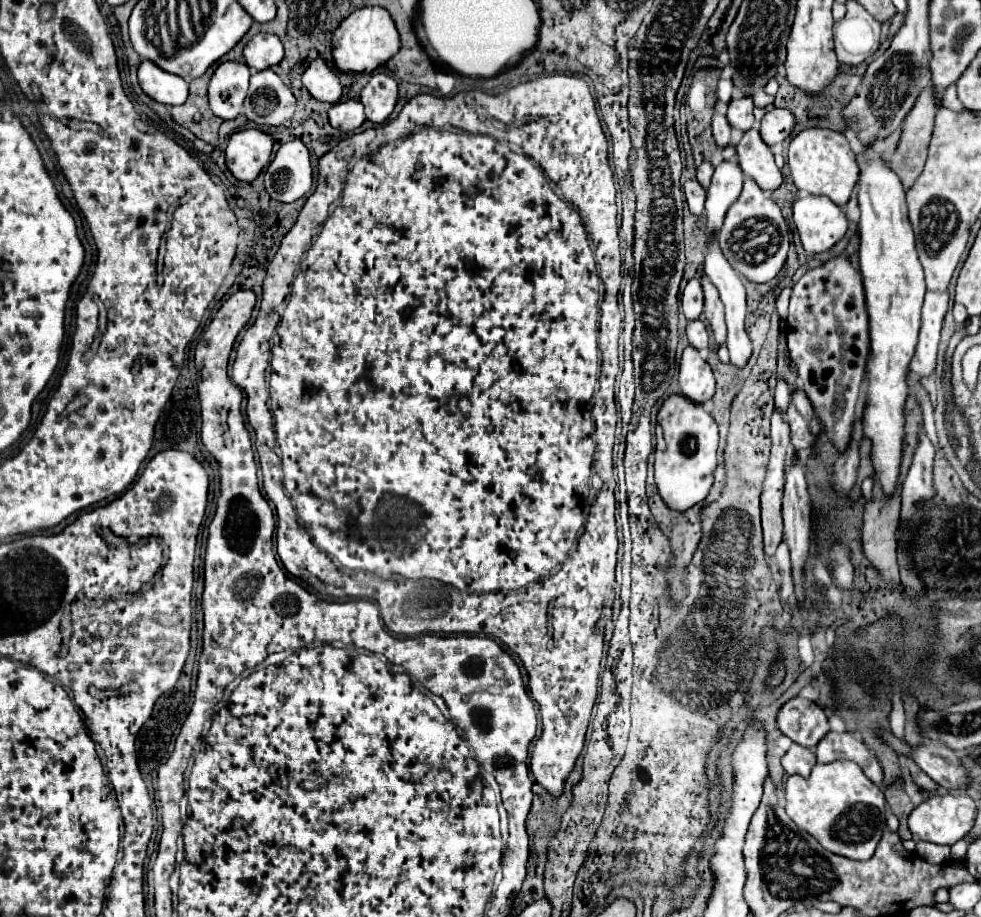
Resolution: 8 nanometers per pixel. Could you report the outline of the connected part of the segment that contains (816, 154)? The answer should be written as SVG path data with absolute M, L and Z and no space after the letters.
M805 129L791 141L789 153L789 167L795 187L809 195L825 195L835 205L847 205L851 191L855 187L855 179L859 179L859 167L855 163L855 153L849 147L849 141L843 133L831 129Z

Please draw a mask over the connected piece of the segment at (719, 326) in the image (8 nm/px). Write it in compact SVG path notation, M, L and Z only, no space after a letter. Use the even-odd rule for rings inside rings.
M701 279L701 285L703 285L703 291L705 291L705 319L709 321L711 325L711 331L715 335L715 343L717 347L721 347L725 343L725 313L723 313L723 303L719 301L719 293L715 291L715 285L709 281L709 279Z

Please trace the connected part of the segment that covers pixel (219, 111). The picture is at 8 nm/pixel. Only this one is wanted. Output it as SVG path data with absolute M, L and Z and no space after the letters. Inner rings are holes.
M223 61L209 81L209 107L215 117L229 121L241 115L249 89L249 67L237 61Z

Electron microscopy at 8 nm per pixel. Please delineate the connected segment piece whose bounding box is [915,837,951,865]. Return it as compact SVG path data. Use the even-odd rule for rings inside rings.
M915 837L915 843L917 843L917 855L923 857L925 861L929 863L947 863L949 861L949 851L951 847L947 845L931 845L931 843L921 843L921 839Z

